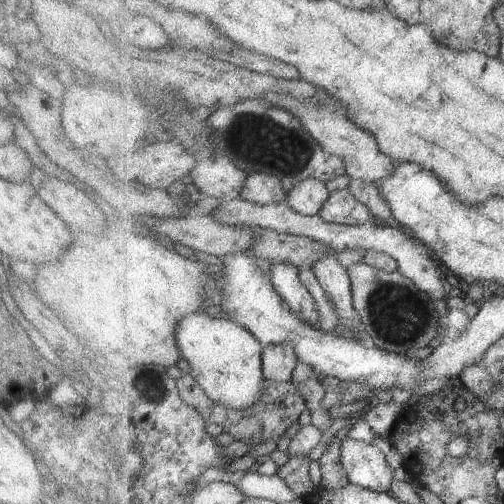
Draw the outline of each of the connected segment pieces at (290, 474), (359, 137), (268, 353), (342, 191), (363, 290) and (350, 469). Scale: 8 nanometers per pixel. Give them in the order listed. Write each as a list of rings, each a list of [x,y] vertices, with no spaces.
[[[295,456],[290,457],[288,462],[278,469],[278,475],[283,478],[283,481],[298,498],[311,495],[317,489],[309,476],[310,463],[309,456]]]
[[[266,92],[261,100],[266,101],[271,106],[282,107],[287,112],[291,112],[295,118],[299,118],[310,138],[315,138],[323,146],[325,152],[335,154],[345,161],[347,177],[376,183],[389,178],[395,172],[394,162],[389,156],[385,156],[381,152],[377,138],[371,132],[367,132],[355,124],[346,113],[335,112],[329,106],[321,106],[315,101],[297,100],[291,94]]]
[[[289,342],[281,344],[269,344],[264,346],[262,364],[267,379],[277,382],[287,382],[294,378],[295,366],[299,362],[299,356]]]
[[[345,184],[332,191],[318,215],[325,222],[347,226],[365,224],[373,219],[370,208],[367,208]]]
[[[365,262],[348,269],[354,307],[370,343],[377,348],[404,355],[409,355],[418,348],[429,347],[429,342],[437,336],[439,328],[437,302],[431,300],[430,293],[419,290],[414,282],[399,271],[385,272]]]
[[[347,437],[341,445],[341,462],[350,482],[377,492],[391,493],[395,480],[403,475],[385,460],[383,452],[372,443]]]

